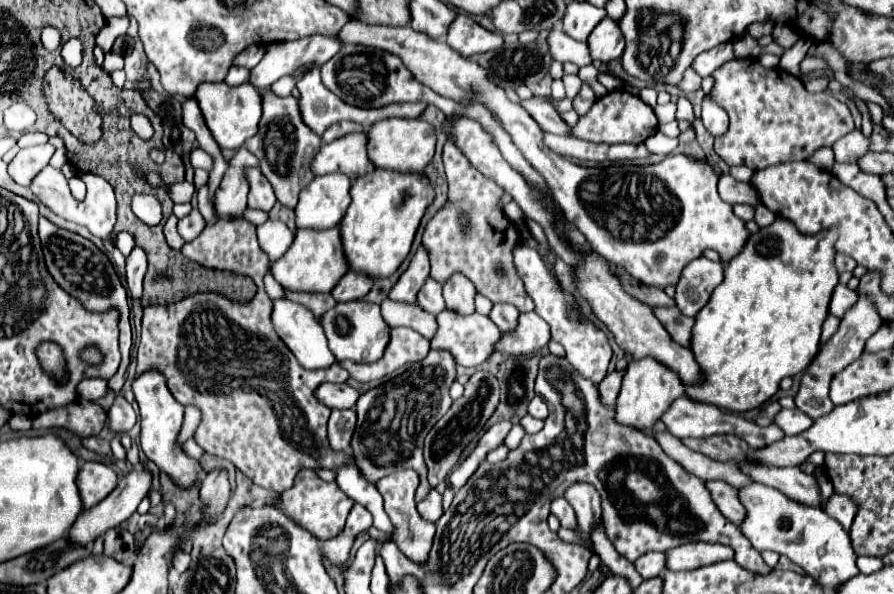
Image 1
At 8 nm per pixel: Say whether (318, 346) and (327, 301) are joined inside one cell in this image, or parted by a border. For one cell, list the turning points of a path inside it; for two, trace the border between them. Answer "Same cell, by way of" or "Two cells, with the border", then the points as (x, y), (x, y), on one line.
Two cells, with the border (287, 298), (311, 310), (316, 321), (321, 324)

